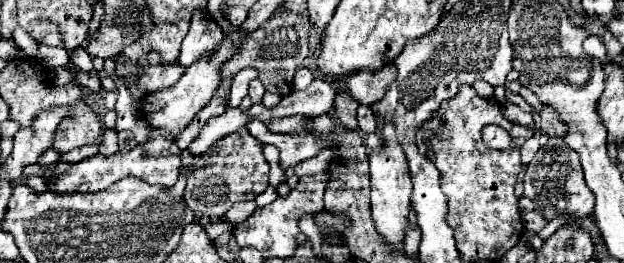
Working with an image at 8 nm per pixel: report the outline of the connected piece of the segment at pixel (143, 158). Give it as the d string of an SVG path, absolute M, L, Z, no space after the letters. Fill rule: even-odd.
M222 40L218 50L210 58L202 58L194 66L190 66L172 88L152 92L146 98L142 98L142 116L154 128L152 138L148 142L138 144L136 148L132 148L128 152L116 152L112 158L100 158L100 154L94 154L86 160L70 164L70 170L60 174L54 180L52 188L48 186L48 180L42 178L42 182L38 182L32 190L36 190L36 192L48 192L50 190L50 192L60 192L60 194L98 192L98 190L104 190L110 184L114 184L116 180L120 180L124 176L130 176L130 174L138 176L140 180L144 180L148 184L172 186L178 178L180 156L182 156L182 150L174 144L174 138L210 102L210 98L214 96L214 92L218 88L218 82L220 82L220 64L226 62L228 58L232 58L238 52L238 46L240 44L230 44L230 40Z

